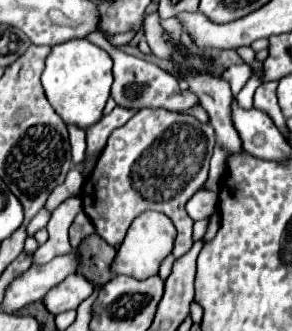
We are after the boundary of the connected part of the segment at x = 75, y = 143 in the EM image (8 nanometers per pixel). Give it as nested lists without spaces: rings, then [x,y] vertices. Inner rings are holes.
[[[67,126],[69,130],[69,138],[71,138],[71,160],[73,160],[73,166],[79,166],[85,158],[85,130],[79,128],[79,126]]]

